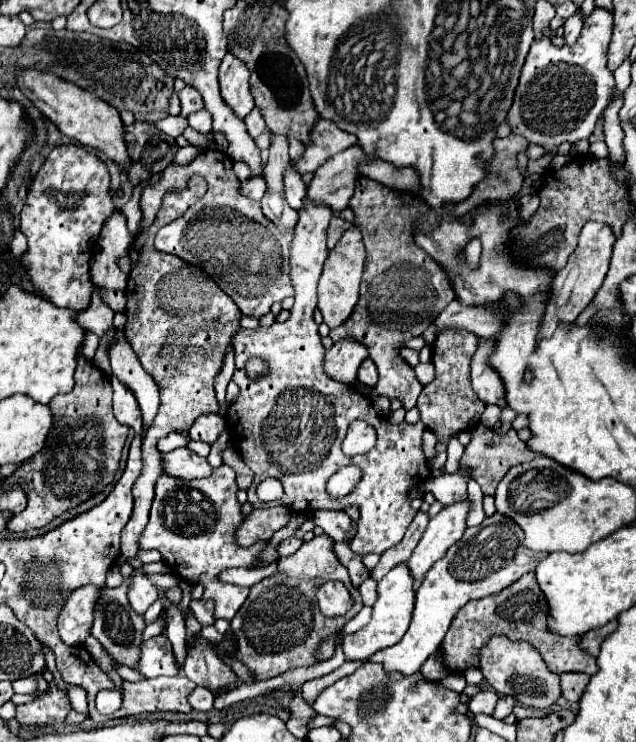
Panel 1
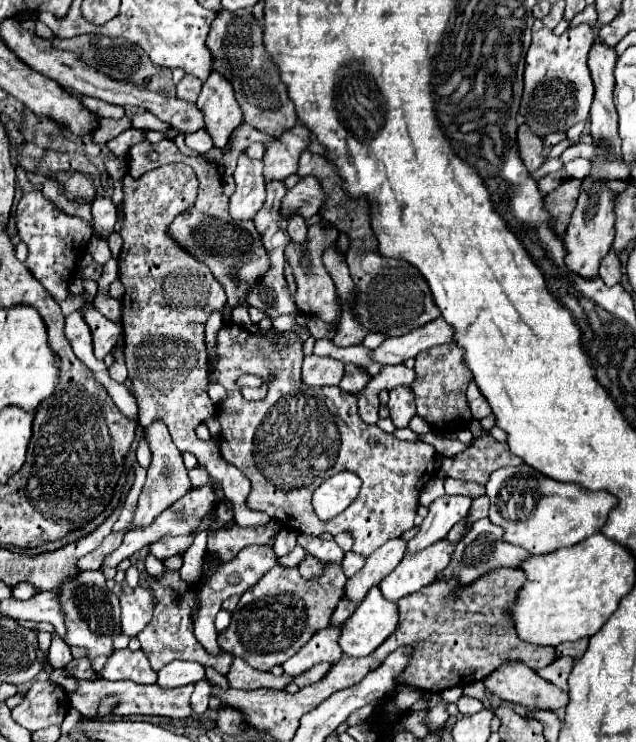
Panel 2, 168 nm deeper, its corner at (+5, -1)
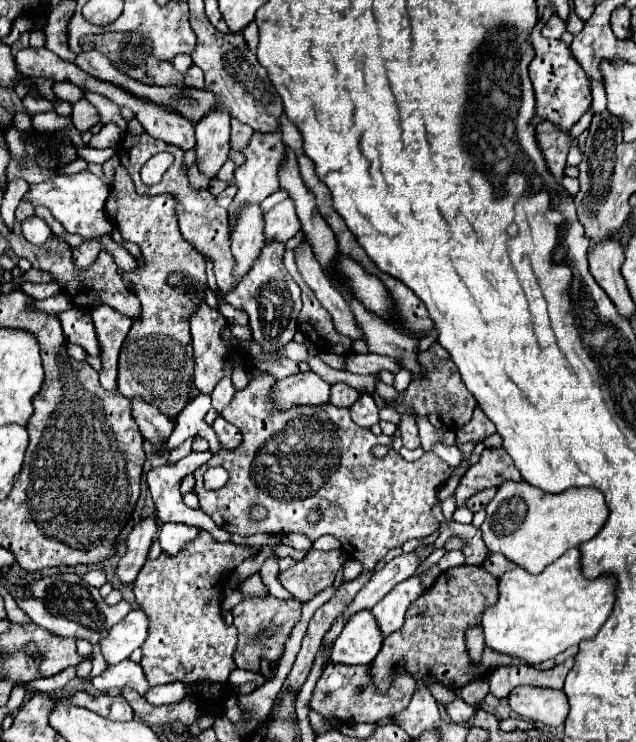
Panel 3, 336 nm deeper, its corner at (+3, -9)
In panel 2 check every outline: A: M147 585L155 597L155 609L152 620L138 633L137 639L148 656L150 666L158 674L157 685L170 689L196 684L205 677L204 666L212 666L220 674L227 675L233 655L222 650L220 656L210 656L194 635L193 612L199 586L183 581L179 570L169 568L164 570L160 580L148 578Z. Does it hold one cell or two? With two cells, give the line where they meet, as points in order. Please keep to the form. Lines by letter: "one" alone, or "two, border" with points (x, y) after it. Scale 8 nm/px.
A: two, border (203, 666), (197, 661), (175, 659), (167, 662), (156, 671)

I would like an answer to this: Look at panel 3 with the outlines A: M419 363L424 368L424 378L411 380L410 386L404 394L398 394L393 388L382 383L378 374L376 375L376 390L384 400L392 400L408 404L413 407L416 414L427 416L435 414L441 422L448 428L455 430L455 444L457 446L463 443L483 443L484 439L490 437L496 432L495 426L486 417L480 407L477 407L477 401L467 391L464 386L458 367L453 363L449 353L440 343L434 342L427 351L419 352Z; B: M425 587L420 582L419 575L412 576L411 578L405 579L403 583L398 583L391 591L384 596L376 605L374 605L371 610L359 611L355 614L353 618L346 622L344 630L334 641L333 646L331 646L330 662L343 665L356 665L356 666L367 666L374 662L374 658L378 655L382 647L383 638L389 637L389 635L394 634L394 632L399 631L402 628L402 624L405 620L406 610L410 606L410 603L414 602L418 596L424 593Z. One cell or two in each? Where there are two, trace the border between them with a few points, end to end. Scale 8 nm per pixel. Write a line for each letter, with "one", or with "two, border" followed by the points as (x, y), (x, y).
A: two, border (476, 406), (473, 409), (470, 420), (455, 430)
B: two, border (371, 610), (371, 615), (383, 637)

